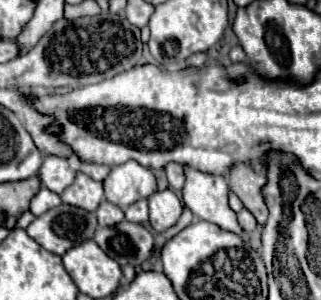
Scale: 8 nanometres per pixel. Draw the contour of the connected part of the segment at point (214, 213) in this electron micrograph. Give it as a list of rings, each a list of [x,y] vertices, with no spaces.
[[[186,167],[182,201],[198,219],[210,221],[224,231],[244,235],[236,223],[236,213],[228,205],[228,183],[224,177]]]

